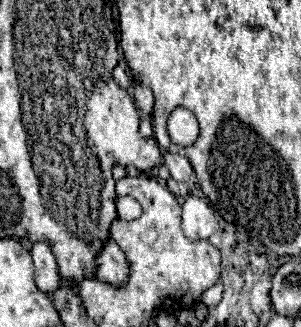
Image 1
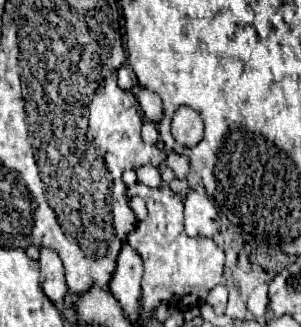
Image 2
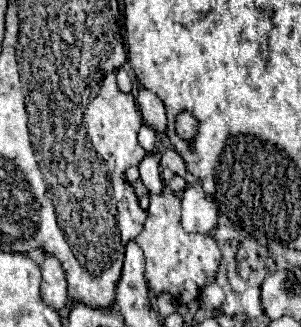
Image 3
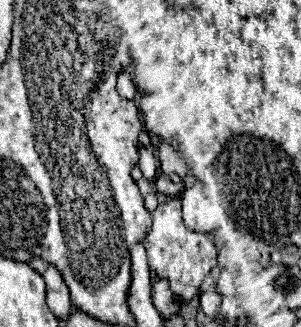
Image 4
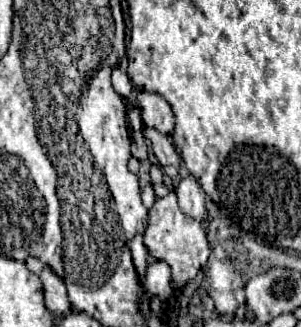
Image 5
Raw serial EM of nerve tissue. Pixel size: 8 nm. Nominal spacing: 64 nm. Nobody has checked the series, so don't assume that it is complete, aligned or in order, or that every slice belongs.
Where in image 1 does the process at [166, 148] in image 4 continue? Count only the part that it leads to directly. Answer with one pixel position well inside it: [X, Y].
[180, 168]

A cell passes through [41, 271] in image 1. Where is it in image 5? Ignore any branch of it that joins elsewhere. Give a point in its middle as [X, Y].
[55, 292]

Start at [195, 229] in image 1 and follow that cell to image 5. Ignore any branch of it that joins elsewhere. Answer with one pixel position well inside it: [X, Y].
[191, 198]

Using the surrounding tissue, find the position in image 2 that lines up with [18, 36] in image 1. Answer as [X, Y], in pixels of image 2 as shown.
[22, 39]

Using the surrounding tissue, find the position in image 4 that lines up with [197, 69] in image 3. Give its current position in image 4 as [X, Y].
[195, 64]

